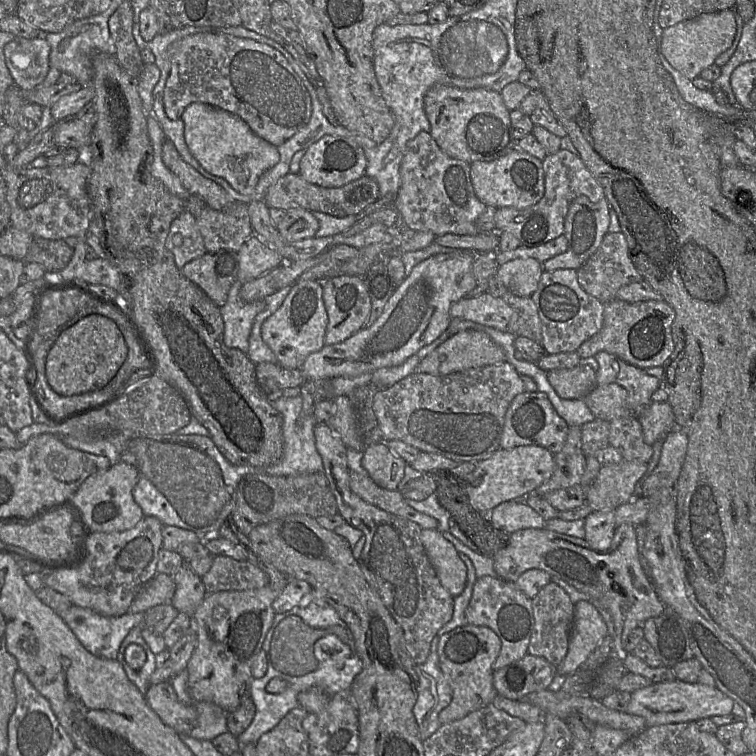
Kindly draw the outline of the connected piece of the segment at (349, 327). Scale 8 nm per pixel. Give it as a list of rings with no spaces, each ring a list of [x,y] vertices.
[[[338,275],[322,281],[322,286],[328,316],[324,343],[339,343],[364,326],[371,300],[360,276]]]

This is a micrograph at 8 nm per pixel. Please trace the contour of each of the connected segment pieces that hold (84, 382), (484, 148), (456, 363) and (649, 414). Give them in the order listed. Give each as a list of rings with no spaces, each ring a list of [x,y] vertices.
[[[91,314],[60,333],[46,358],[46,378],[59,395],[72,396],[95,391],[113,379],[126,357],[127,345],[118,326],[103,315]]]
[[[435,84],[424,96],[424,107],[431,126],[431,136],[441,150],[452,158],[470,164],[477,160],[491,161],[517,147],[518,140],[513,136],[510,110],[498,91]]]
[[[467,329],[452,335],[421,359],[414,372],[448,375],[503,362],[504,351],[485,332]]]
[[[650,402],[644,409],[636,413],[643,430],[643,437],[648,445],[671,432],[676,427],[675,417],[670,404],[666,402]]]

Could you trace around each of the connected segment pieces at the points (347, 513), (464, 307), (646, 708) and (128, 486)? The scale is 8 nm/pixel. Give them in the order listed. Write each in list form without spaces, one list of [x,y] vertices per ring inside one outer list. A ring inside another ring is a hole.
[[[326,422],[316,423],[314,435],[323,472],[336,500],[337,513],[349,525],[361,530],[365,537],[358,559],[360,568],[402,628],[405,648],[412,661],[414,664],[422,664],[429,656],[432,639],[451,620],[454,607],[454,597],[442,586],[422,546],[422,528],[417,523],[386,512],[353,493],[349,486],[347,447]]]
[[[484,292],[478,296],[467,296],[450,308],[451,318],[461,318],[480,325],[493,327],[502,332],[515,334],[519,314],[501,297]]]
[[[675,679],[672,682],[654,683],[631,693],[631,699],[625,712],[644,717],[648,727],[651,727],[728,715],[732,713],[733,705],[734,700],[716,686],[711,687],[700,682],[687,683]]]
[[[124,461],[111,465],[108,469],[90,475],[80,485],[72,498],[66,498],[67,501],[74,504],[81,516],[83,523],[90,534],[93,532],[118,532],[134,527],[143,517],[143,511],[133,498],[133,488],[139,478],[137,468]]]

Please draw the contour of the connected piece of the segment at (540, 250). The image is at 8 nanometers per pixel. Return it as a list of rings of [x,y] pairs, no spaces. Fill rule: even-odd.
[[[564,234],[536,247],[527,247],[520,245],[517,248],[506,251],[498,252],[496,250],[496,259],[499,265],[517,258],[535,258],[542,265],[543,263],[567,250],[567,238]]]

